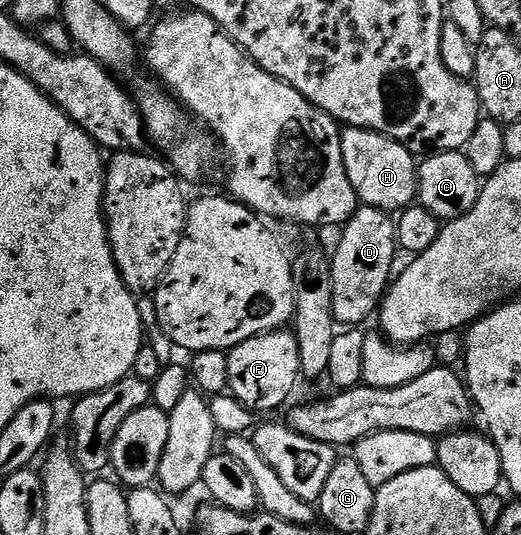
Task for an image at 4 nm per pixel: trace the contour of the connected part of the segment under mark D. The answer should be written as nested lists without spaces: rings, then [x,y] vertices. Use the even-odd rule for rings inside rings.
[[[359,205],[358,210],[341,227],[342,235],[338,238],[338,247],[332,250],[330,271],[332,272],[332,310],[334,321],[342,328],[358,328],[370,317],[379,313],[382,299],[392,281],[394,270],[394,253],[399,253],[398,227],[395,219],[387,211],[371,206]]]

